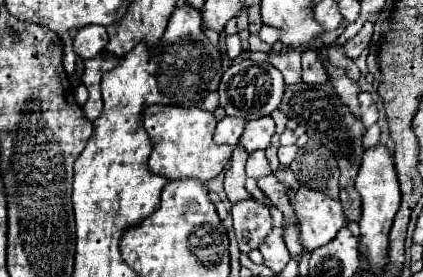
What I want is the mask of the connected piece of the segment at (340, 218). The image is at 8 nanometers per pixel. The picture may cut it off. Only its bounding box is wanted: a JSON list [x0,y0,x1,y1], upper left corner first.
[290,187,346,251]

